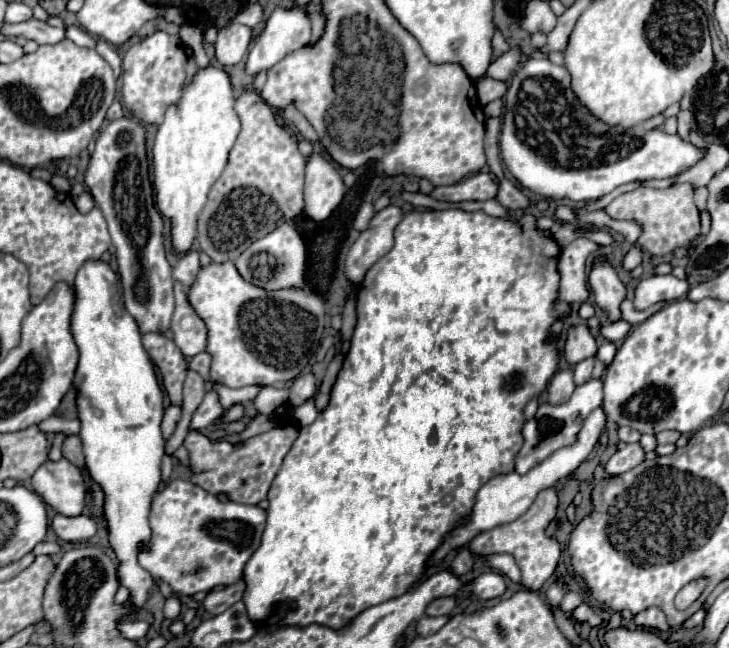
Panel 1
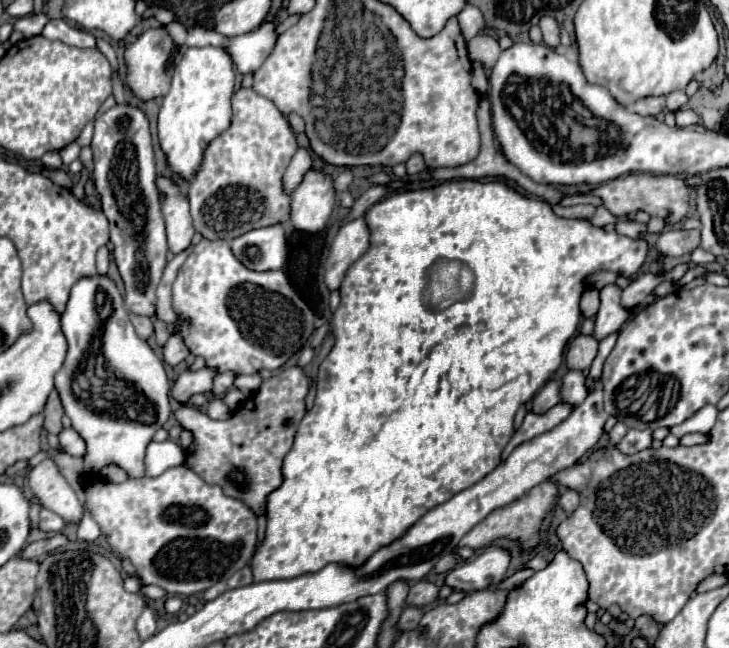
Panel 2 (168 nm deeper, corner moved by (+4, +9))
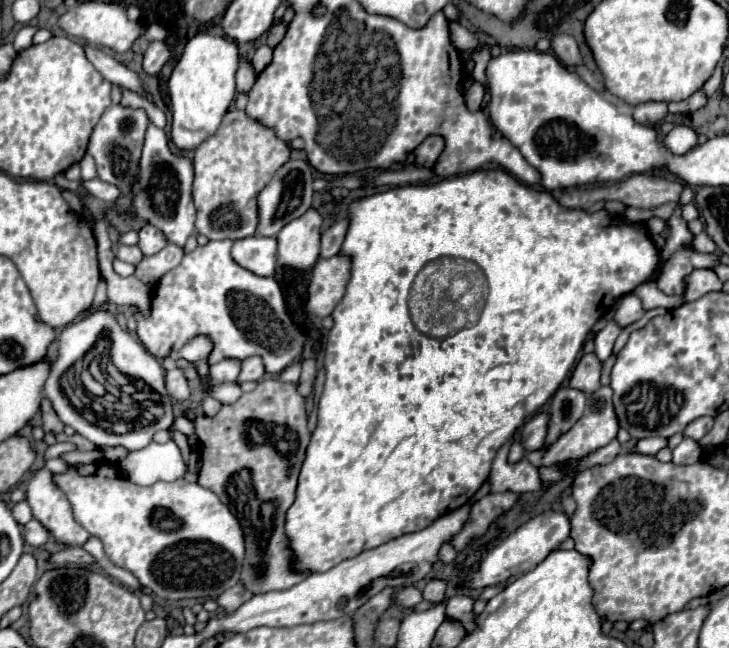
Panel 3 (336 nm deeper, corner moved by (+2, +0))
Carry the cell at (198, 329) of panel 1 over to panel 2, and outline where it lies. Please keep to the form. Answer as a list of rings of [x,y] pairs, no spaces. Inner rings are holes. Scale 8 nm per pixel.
[[[178,333],[178,335],[170,335],[170,339],[168,339],[166,347],[164,347],[164,361],[166,361],[170,367],[176,367],[176,365],[180,365],[188,355],[190,355],[190,351],[188,351],[188,347],[184,345],[180,333]]]

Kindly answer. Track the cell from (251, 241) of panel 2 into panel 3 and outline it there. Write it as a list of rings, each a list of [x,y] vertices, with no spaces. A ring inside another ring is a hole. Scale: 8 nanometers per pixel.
[[[250,236],[236,240],[232,246],[232,258],[242,268],[256,276],[274,276],[276,272],[276,238]]]

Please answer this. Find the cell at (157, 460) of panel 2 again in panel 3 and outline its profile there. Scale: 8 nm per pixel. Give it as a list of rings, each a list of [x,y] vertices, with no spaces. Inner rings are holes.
[[[168,440],[166,444],[150,442],[146,448],[130,452],[118,466],[128,480],[140,486],[152,486],[160,480],[174,482],[188,472],[188,464],[174,440]]]

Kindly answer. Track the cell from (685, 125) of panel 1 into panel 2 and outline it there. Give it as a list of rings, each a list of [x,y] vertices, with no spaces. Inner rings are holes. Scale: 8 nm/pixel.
[[[672,91],[670,95],[666,95],[666,105],[670,111],[678,111],[686,101],[688,101],[688,97],[684,91]]]

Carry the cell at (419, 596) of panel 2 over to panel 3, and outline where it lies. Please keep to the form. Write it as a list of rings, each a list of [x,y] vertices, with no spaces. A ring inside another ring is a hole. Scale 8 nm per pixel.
[[[408,586],[408,588],[402,588],[398,594],[396,594],[396,600],[400,602],[400,606],[404,608],[414,608],[416,604],[420,604],[424,600],[422,592],[416,588],[416,586]]]

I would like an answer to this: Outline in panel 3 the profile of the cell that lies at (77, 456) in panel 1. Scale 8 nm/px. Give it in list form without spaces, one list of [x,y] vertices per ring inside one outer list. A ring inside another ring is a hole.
[[[42,400],[42,428],[44,428],[44,432],[48,434],[60,434],[62,432],[62,428],[64,428],[64,424],[62,424],[62,420],[56,416],[56,412],[54,412],[54,408],[52,408],[52,402],[50,400]]]

